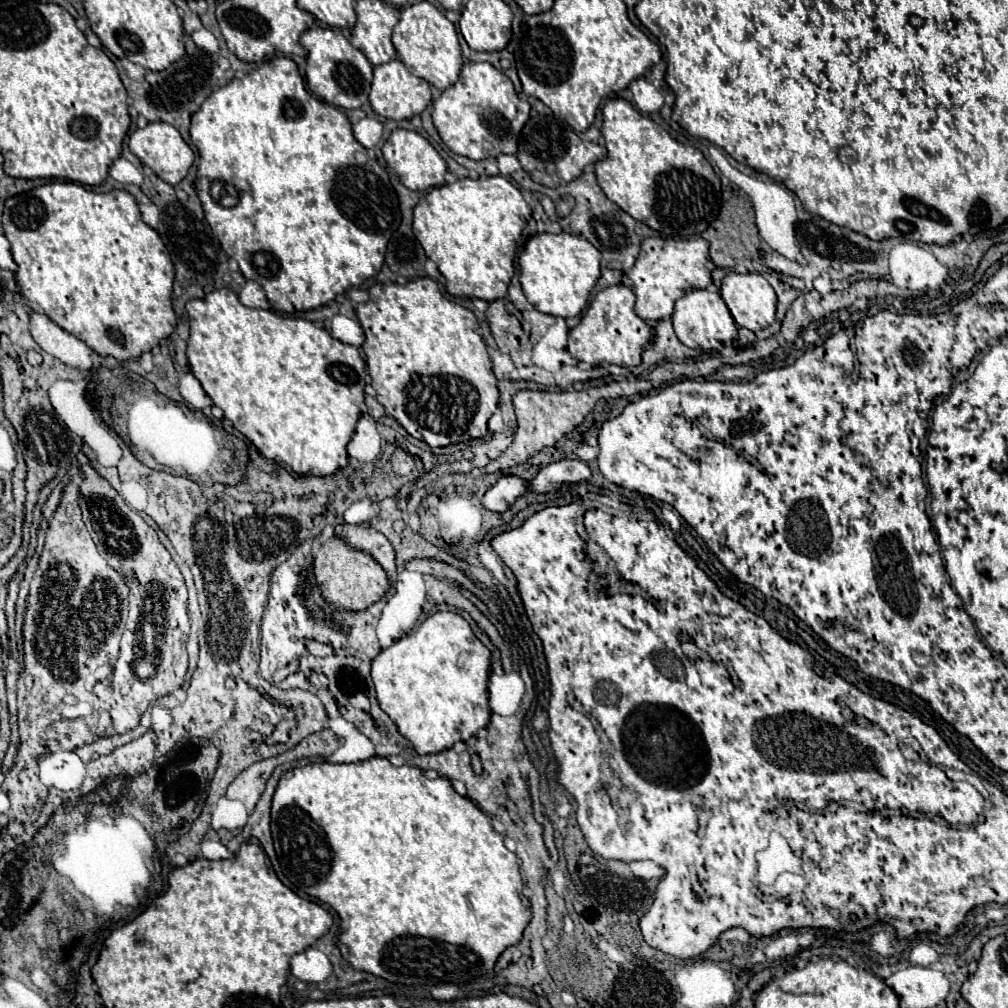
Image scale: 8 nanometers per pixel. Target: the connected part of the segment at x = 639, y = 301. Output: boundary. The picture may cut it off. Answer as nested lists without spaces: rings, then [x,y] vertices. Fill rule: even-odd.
[[[644,238],[640,244],[640,254],[630,270],[630,280],[634,282],[636,294],[636,314],[644,320],[670,318],[674,312],[674,302],[688,290],[706,288],[712,284],[708,270],[708,240],[672,240],[672,238]]]

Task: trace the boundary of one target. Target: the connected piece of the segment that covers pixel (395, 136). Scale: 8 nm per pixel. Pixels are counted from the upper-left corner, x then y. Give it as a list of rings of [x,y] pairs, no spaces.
[[[404,128],[394,130],[390,134],[390,138],[386,140],[382,154],[384,154],[384,160],[388,162],[388,166],[400,178],[400,182],[410,190],[424,192],[428,188],[436,188],[436,186],[444,184],[444,174],[448,170],[444,158],[434,150],[434,146],[424,136],[420,136],[414,130],[404,130]]]

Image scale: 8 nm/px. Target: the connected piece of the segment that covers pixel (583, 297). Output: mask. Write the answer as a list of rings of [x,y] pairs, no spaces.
[[[568,232],[536,234],[526,242],[520,254],[520,284],[526,300],[542,314],[560,318],[578,316],[586,304],[590,290],[600,278],[600,252],[582,236]]]

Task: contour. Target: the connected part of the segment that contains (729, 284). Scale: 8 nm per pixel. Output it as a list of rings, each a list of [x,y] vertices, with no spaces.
[[[730,272],[722,280],[722,298],[742,328],[758,332],[776,320],[776,292],[760,274]]]

